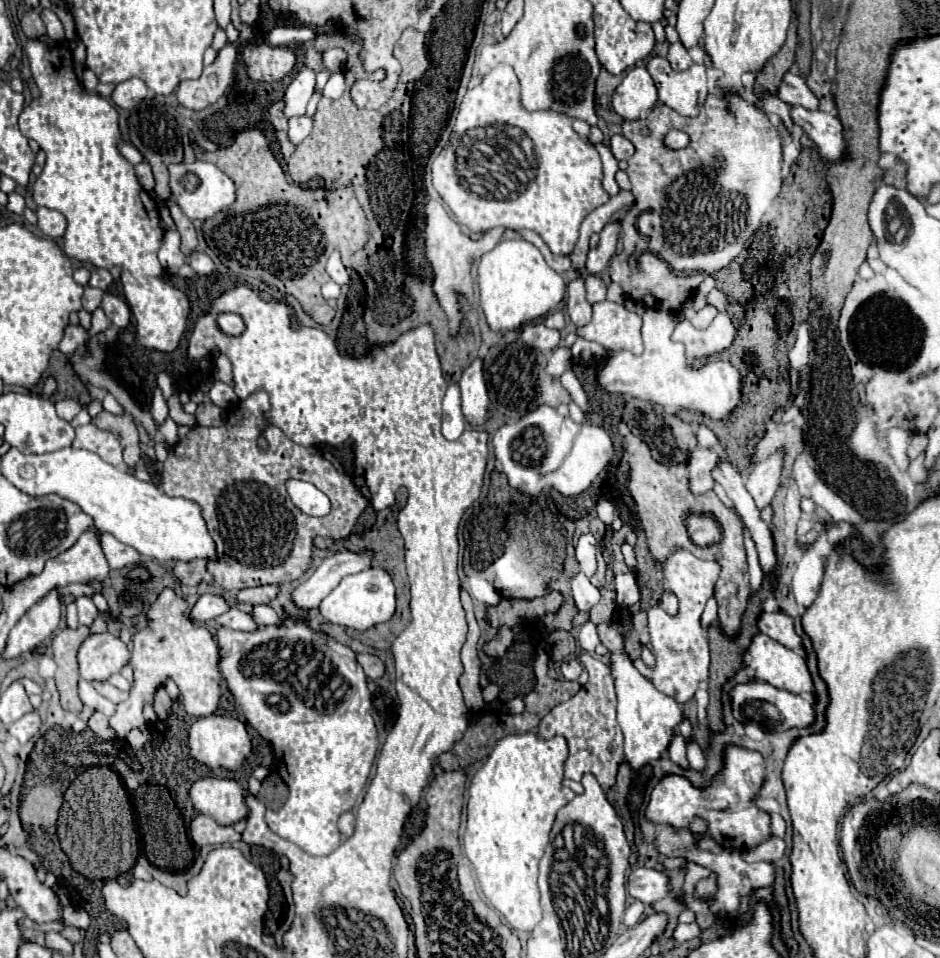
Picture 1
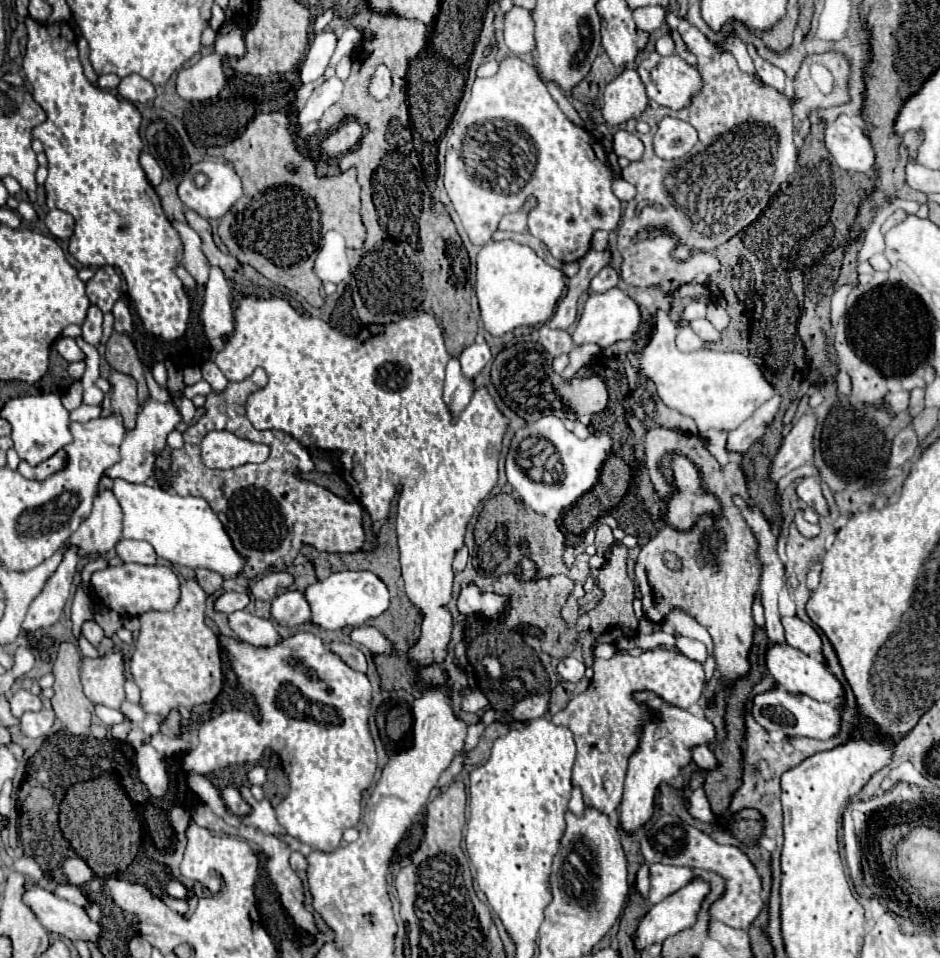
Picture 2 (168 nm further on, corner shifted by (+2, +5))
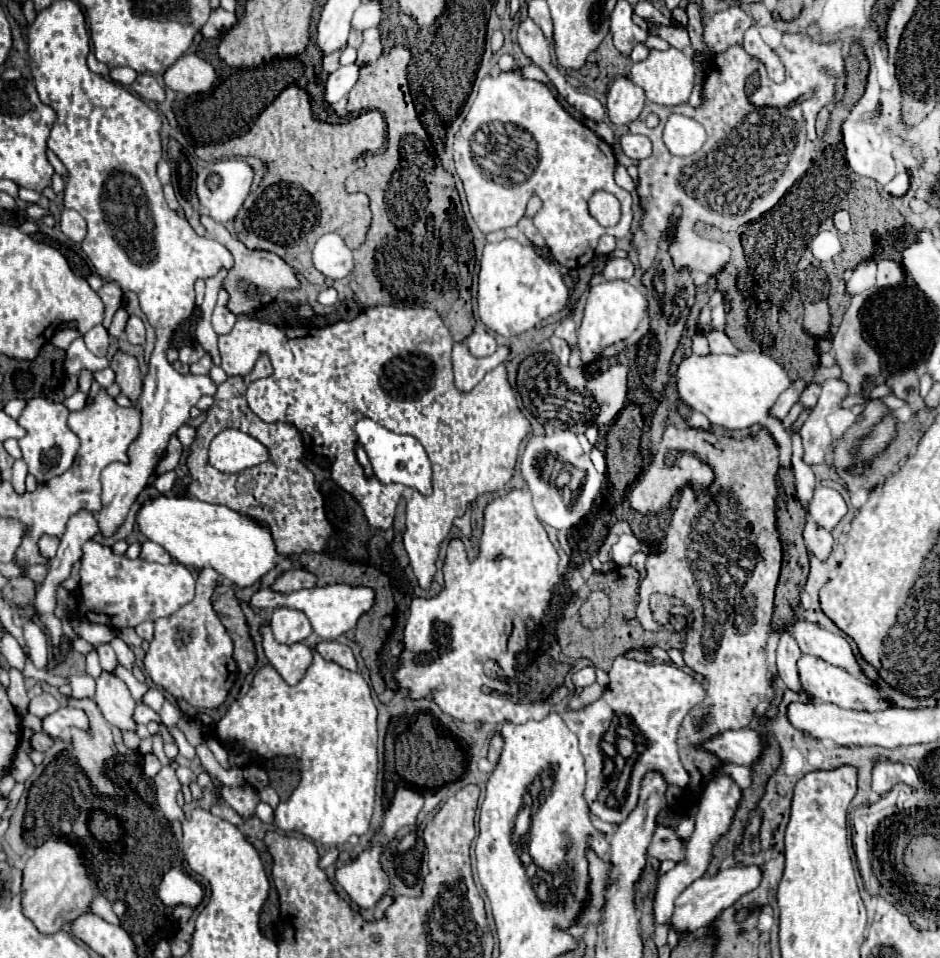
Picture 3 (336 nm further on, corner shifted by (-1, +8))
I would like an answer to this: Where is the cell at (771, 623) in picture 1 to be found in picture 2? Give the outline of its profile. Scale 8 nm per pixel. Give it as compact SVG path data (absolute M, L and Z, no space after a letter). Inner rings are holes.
M784 617L782 625L786 629L786 643L790 647L800 649L806 655L822 653L822 637L812 625L804 623L798 617Z

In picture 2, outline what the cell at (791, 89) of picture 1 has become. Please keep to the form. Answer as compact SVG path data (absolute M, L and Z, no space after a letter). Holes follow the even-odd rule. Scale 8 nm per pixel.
M748 43L748 53L750 53L752 61L754 61L754 67L756 67L758 77L760 77L766 85L782 91L782 85L784 85L784 81L786 81L786 73L784 73L782 69L774 67L774 65L770 65L768 61L764 61L764 59L758 55L758 51L756 51L756 47L754 47L752 43Z

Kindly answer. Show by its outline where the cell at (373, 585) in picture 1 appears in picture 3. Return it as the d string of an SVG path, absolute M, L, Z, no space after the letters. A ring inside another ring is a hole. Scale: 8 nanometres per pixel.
M329 584L329 586L315 586L311 590L297 590L287 594L277 594L273 590L257 590L249 604L253 608L277 608L277 606L287 606L287 608L295 608L307 614L307 618L311 620L313 630L325 638L325 640L335 640L341 634L345 634L347 630L355 628L357 620L369 612L375 604L375 590L369 586L351 586L351 584Z

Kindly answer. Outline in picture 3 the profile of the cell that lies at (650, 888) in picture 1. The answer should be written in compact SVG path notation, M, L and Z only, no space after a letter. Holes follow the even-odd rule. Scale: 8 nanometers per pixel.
M715 776L705 790L701 792L701 802L699 802L699 814L697 814L697 824L695 824L695 832L691 834L691 840L687 844L687 860L679 862L673 870L665 872L663 876L657 878L657 890L655 890L655 898L653 898L653 906L655 906L655 922L657 924L665 924L673 912L673 900L697 878L701 878L709 866L711 860L711 848L713 844L721 838L721 834L725 834L729 830L731 818L737 810L737 804L741 800L741 788L729 780L727 776Z

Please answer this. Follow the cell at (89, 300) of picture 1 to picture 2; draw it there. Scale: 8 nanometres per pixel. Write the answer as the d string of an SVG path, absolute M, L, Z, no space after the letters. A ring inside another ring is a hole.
M90 305L86 323L82 325L82 339L94 347L100 347L102 337L102 311L96 305Z

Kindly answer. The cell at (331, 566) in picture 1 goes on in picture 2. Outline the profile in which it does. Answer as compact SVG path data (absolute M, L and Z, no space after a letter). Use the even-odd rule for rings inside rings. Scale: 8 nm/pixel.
M286 591L272 601L270 617L286 627L302 627L310 621L310 605L306 605L302 591Z

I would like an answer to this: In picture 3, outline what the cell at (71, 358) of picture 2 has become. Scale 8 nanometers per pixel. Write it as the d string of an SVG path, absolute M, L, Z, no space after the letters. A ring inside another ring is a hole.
M81 338L73 340L71 346L67 348L67 356L65 356L65 370L67 374L79 374L81 370L103 370L109 366L107 358L99 358L93 352L87 350L85 342Z

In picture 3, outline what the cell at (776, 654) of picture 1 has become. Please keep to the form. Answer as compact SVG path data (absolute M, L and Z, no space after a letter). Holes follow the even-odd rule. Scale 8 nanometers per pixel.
M801 656L797 662L799 668L799 682L805 690L807 696L823 700L823 702L833 702L841 708L849 708L849 710L881 710L883 708L883 700L878 695L878 690L874 684L863 674L863 676L855 676L849 674L845 668L827 664L821 658L813 658L813 656Z

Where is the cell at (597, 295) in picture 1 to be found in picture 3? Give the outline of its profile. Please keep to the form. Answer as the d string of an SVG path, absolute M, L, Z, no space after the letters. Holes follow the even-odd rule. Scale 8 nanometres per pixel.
M613 258L605 264L603 268L603 278L605 280L629 280L633 276L633 264L629 260Z

